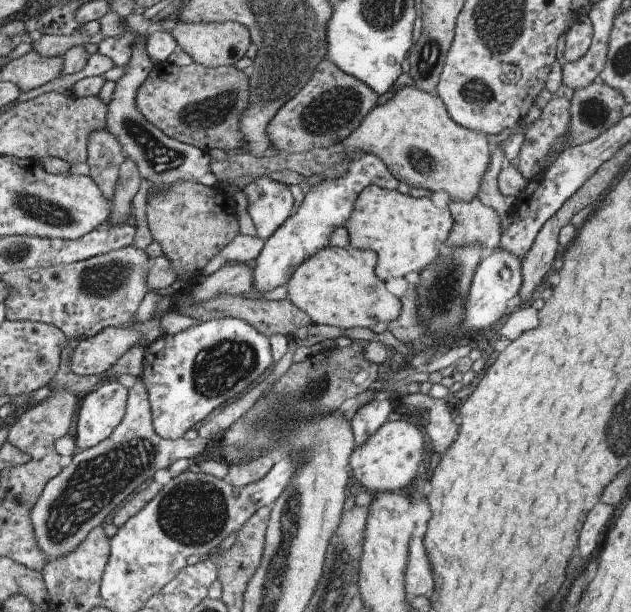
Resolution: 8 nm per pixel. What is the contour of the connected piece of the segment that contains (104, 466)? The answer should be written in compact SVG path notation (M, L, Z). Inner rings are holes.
M139 375L135 386L128 390L126 414L119 427L104 442L73 456L71 464L49 480L37 498L30 511L30 522L40 552L49 560L75 551L113 510L152 481L157 470L168 469L178 459L205 455L212 442L213 439L201 437L175 441L159 437L153 429L148 393Z

